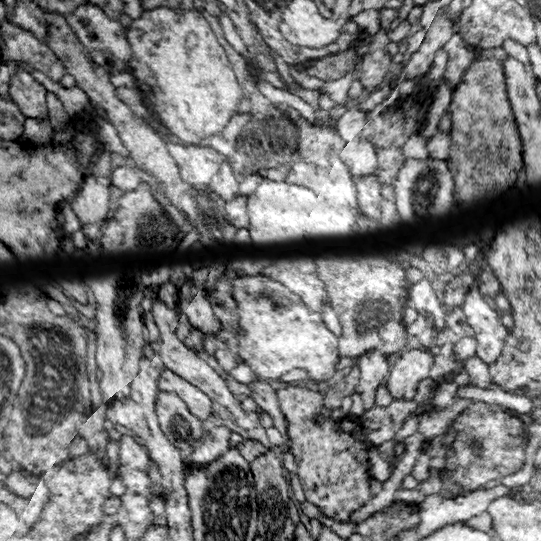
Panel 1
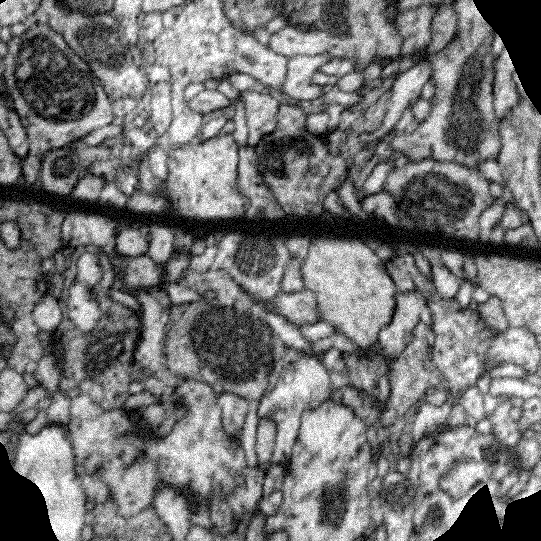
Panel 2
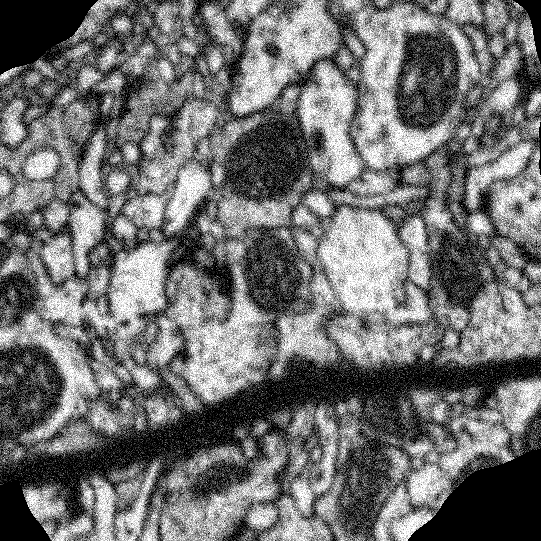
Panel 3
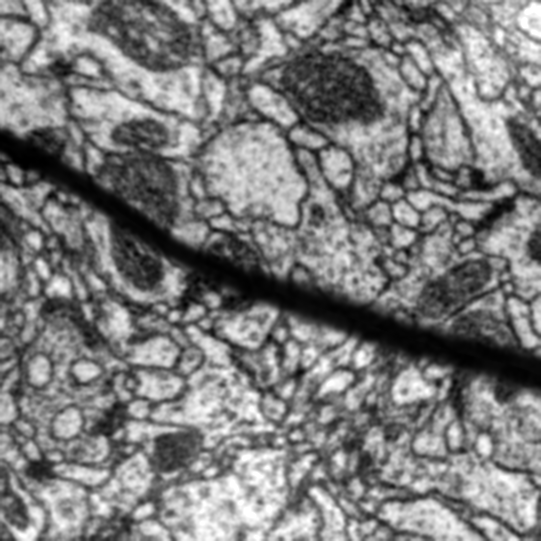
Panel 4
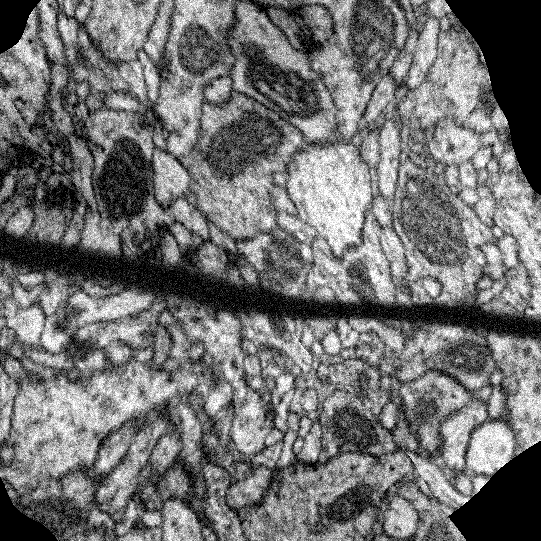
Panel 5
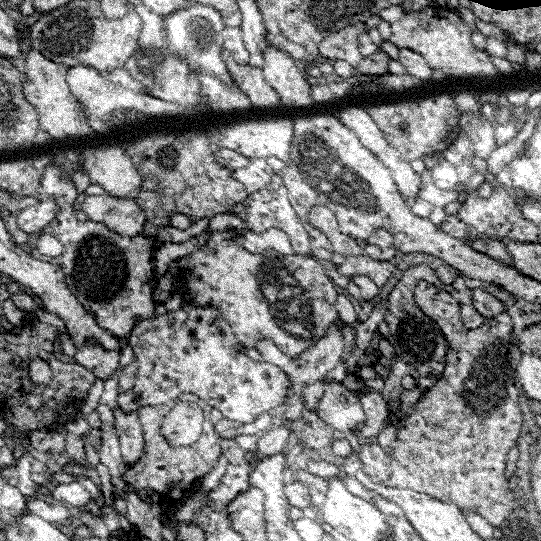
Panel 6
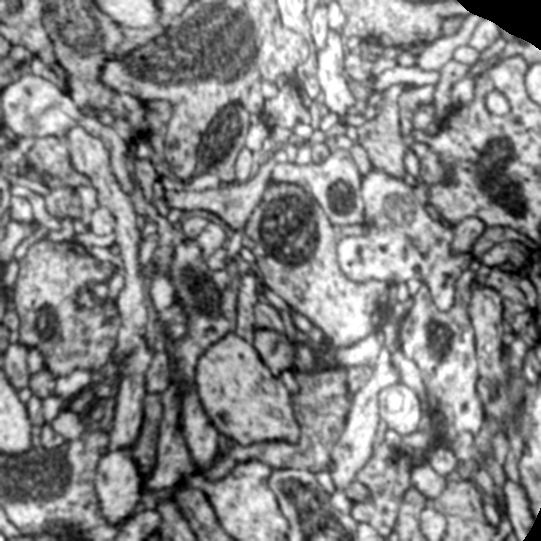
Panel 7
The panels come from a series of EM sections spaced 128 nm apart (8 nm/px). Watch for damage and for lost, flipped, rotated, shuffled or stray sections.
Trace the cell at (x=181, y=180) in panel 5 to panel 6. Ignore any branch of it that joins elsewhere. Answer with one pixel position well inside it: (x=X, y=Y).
(x=125, y=217)

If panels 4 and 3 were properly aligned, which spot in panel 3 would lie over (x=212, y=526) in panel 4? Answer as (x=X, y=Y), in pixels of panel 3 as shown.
(x=15, y=372)

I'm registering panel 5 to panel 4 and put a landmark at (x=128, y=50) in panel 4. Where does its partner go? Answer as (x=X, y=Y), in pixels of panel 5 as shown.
(x=348, y=34)

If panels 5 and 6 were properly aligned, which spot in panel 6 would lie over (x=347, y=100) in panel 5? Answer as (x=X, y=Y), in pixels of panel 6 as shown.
(x=221, y=101)

